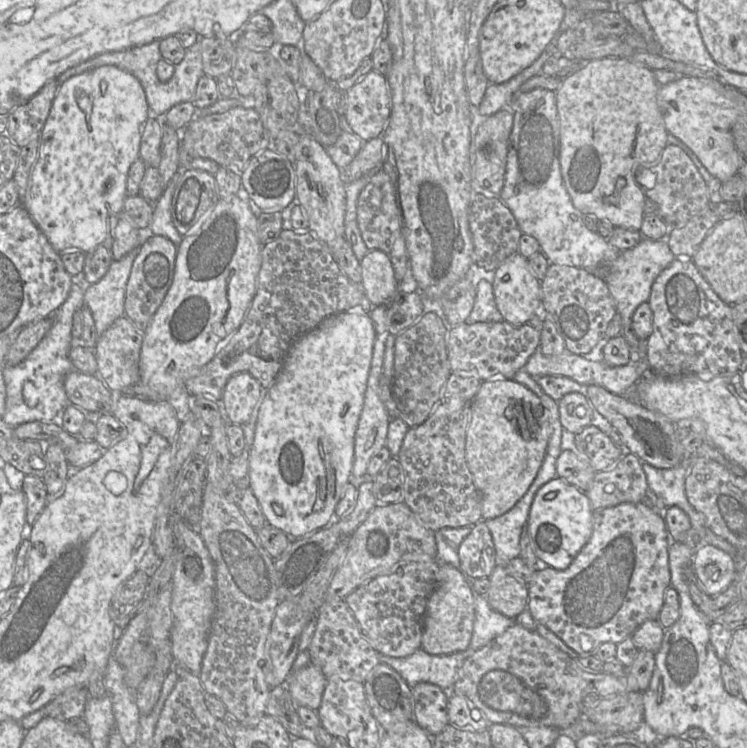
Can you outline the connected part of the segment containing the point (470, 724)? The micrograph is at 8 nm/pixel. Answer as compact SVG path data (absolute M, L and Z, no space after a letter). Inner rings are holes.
M449 693L447 712L449 724L460 729L485 731L491 725L479 709L453 693Z

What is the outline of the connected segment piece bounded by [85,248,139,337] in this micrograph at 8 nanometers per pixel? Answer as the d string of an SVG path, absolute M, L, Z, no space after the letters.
M134 248L119 260L113 260L107 273L85 292L85 304L90 309L98 337L124 315L126 286L139 252Z

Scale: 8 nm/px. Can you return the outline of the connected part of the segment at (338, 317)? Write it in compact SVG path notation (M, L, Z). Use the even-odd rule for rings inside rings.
M351 310L331 315L316 328L293 342L278 377L268 389L264 389L265 392L258 411L254 441L249 450L249 488L258 500L266 522L272 527L282 530L290 539L310 535L336 518L335 506L342 497L345 485L350 481L354 460L354 437L363 408L376 337L373 321L365 312ZM273 504L277 504L283 509L282 515L275 513Z

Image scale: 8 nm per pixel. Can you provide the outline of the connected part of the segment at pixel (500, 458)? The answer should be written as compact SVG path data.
M513 379L482 381L471 409L465 458L482 498L482 520L488 520L509 511L528 491L542 465L551 423L539 397Z

